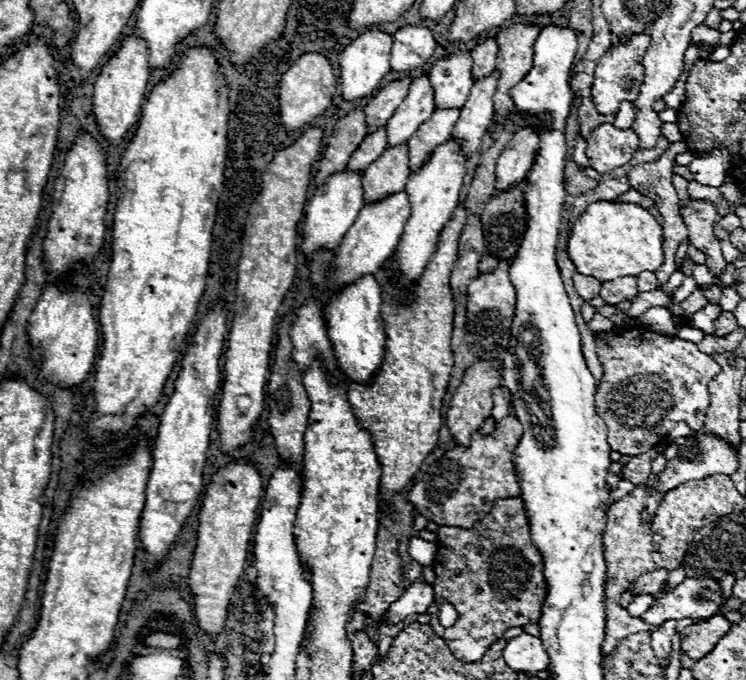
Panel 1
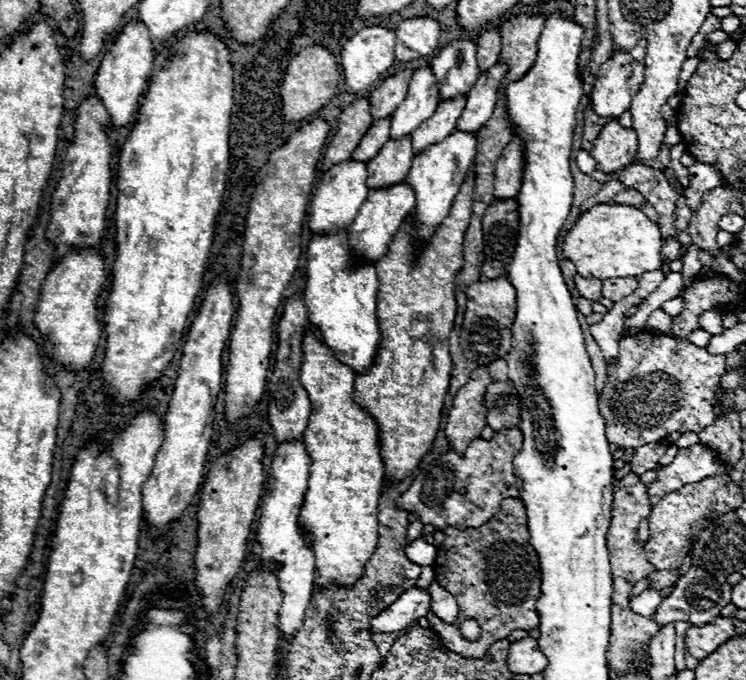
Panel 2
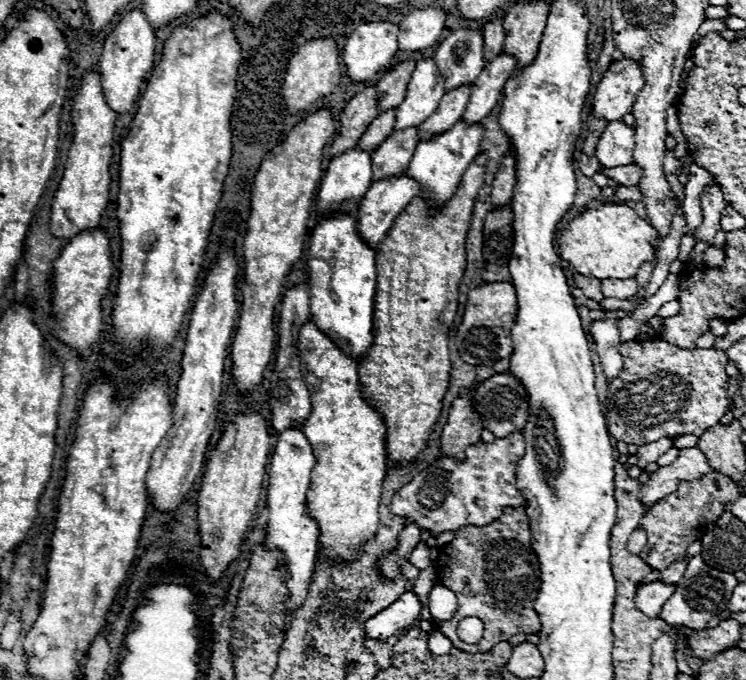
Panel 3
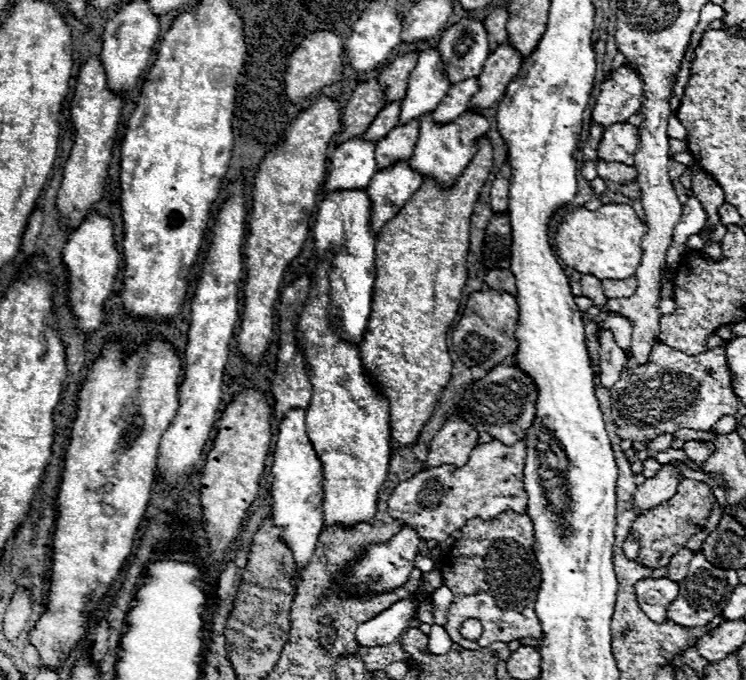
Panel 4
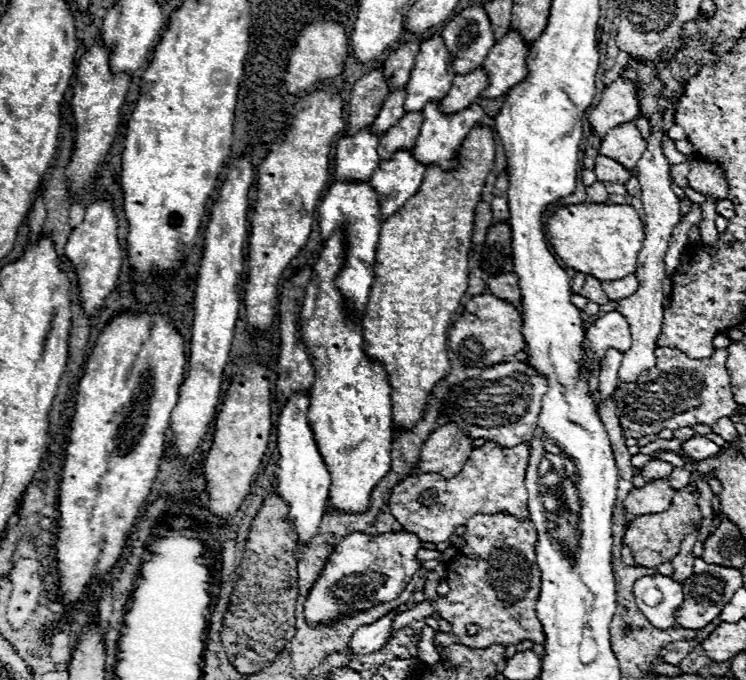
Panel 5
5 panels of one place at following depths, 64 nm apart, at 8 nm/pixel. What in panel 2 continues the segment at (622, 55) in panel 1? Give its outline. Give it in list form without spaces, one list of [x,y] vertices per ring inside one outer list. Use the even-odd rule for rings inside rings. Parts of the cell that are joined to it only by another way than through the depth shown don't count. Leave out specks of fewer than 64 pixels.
[[[640,40],[632,50],[618,50],[610,56],[610,60],[606,60],[598,72],[596,72],[596,82],[590,94],[592,100],[592,108],[598,116],[610,116],[610,118],[618,118],[634,100],[634,96],[638,94],[640,86],[644,84],[644,52],[646,52],[646,40]]]

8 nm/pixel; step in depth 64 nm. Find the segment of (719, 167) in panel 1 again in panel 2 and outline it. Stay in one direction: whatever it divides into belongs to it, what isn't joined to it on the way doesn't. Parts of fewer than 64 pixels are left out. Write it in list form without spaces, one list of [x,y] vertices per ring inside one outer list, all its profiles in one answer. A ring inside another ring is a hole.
[[[694,162],[692,166],[688,166],[688,172],[690,172],[690,188],[686,188],[686,198],[688,198],[690,210],[694,210],[706,190],[722,186],[724,182],[722,182],[720,170],[716,170],[716,166],[712,164]]]

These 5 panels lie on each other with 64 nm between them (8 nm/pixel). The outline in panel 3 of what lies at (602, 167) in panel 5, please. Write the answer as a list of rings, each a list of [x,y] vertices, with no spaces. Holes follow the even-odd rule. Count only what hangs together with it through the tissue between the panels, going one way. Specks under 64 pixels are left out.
[[[636,164],[616,166],[616,168],[608,168],[608,170],[600,168],[600,172],[604,172],[606,176],[610,176],[620,186],[638,186],[640,180],[642,180],[642,170]]]

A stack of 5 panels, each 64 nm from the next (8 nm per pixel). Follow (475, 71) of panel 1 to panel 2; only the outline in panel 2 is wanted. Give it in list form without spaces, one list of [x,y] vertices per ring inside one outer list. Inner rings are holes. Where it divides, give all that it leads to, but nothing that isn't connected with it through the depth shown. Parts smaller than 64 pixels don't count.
[[[498,28],[482,32],[482,36],[478,38],[478,48],[476,48],[480,72],[488,72],[488,68],[492,68],[492,64],[498,62],[498,56],[500,56],[500,32],[498,32]]]

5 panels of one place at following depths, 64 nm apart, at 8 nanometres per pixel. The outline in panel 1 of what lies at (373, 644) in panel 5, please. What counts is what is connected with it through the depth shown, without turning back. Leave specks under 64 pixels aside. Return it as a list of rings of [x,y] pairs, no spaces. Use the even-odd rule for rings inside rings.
[[[416,582],[408,586],[408,590],[392,604],[384,616],[388,624],[396,624],[398,620],[410,616],[410,614],[422,614],[428,612],[428,606],[434,602],[434,590],[426,582]]]

